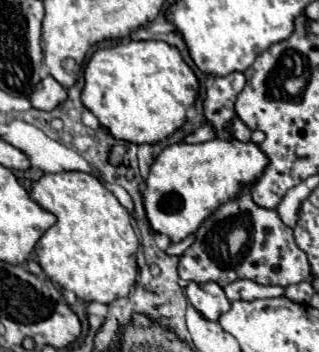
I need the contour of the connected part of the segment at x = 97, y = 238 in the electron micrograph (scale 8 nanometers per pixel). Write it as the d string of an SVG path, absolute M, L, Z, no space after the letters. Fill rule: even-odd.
M59 172L59 174L45 174L41 180L33 182L31 196L41 208L53 212L57 222L39 238L37 242L37 260L43 272L59 284L63 290L73 290L85 302L101 302L111 304L117 298L125 298L135 282L137 276L137 250L139 250L139 236L131 224L131 214L119 204L119 200L99 182L93 174L85 172Z

